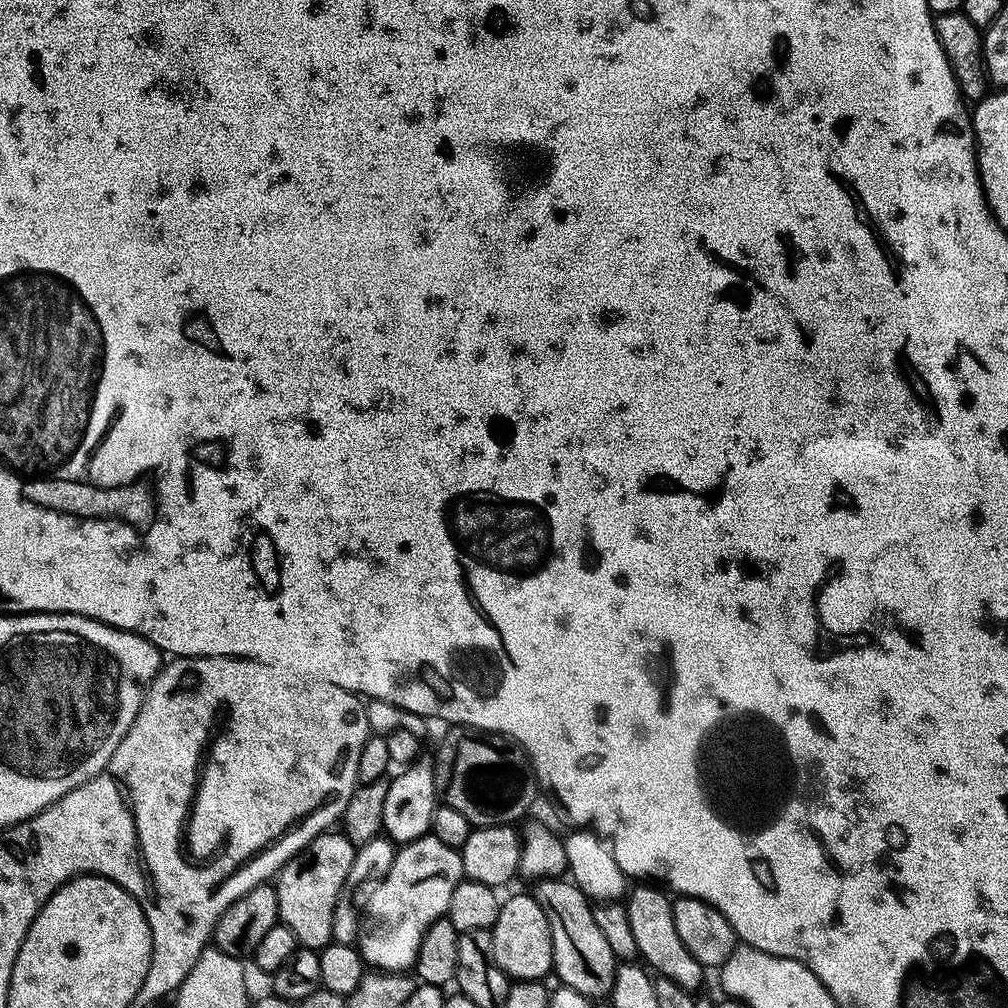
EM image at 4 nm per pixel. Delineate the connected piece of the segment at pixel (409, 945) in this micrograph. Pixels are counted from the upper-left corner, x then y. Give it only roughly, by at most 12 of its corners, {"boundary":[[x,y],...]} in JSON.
{"boundary":[[436,835],[401,847],[362,912],[358,951],[415,969],[449,915],[463,855]]}

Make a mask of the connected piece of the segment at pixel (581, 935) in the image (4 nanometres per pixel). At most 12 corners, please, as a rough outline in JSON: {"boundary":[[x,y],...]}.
{"boundary":[[564,878],[534,889],[556,938],[554,972],[607,1001],[618,961],[584,892]]}

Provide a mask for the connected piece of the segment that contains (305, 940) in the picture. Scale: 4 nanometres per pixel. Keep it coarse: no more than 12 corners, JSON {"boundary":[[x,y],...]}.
{"boundary":[[320,836],[281,869],[282,924],[301,948],[333,943],[357,849]]}

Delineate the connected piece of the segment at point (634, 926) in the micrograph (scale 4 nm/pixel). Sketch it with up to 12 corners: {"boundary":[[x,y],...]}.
{"boundary":[[659,887],[626,900],[643,963],[699,993],[706,970],[674,926]]}

